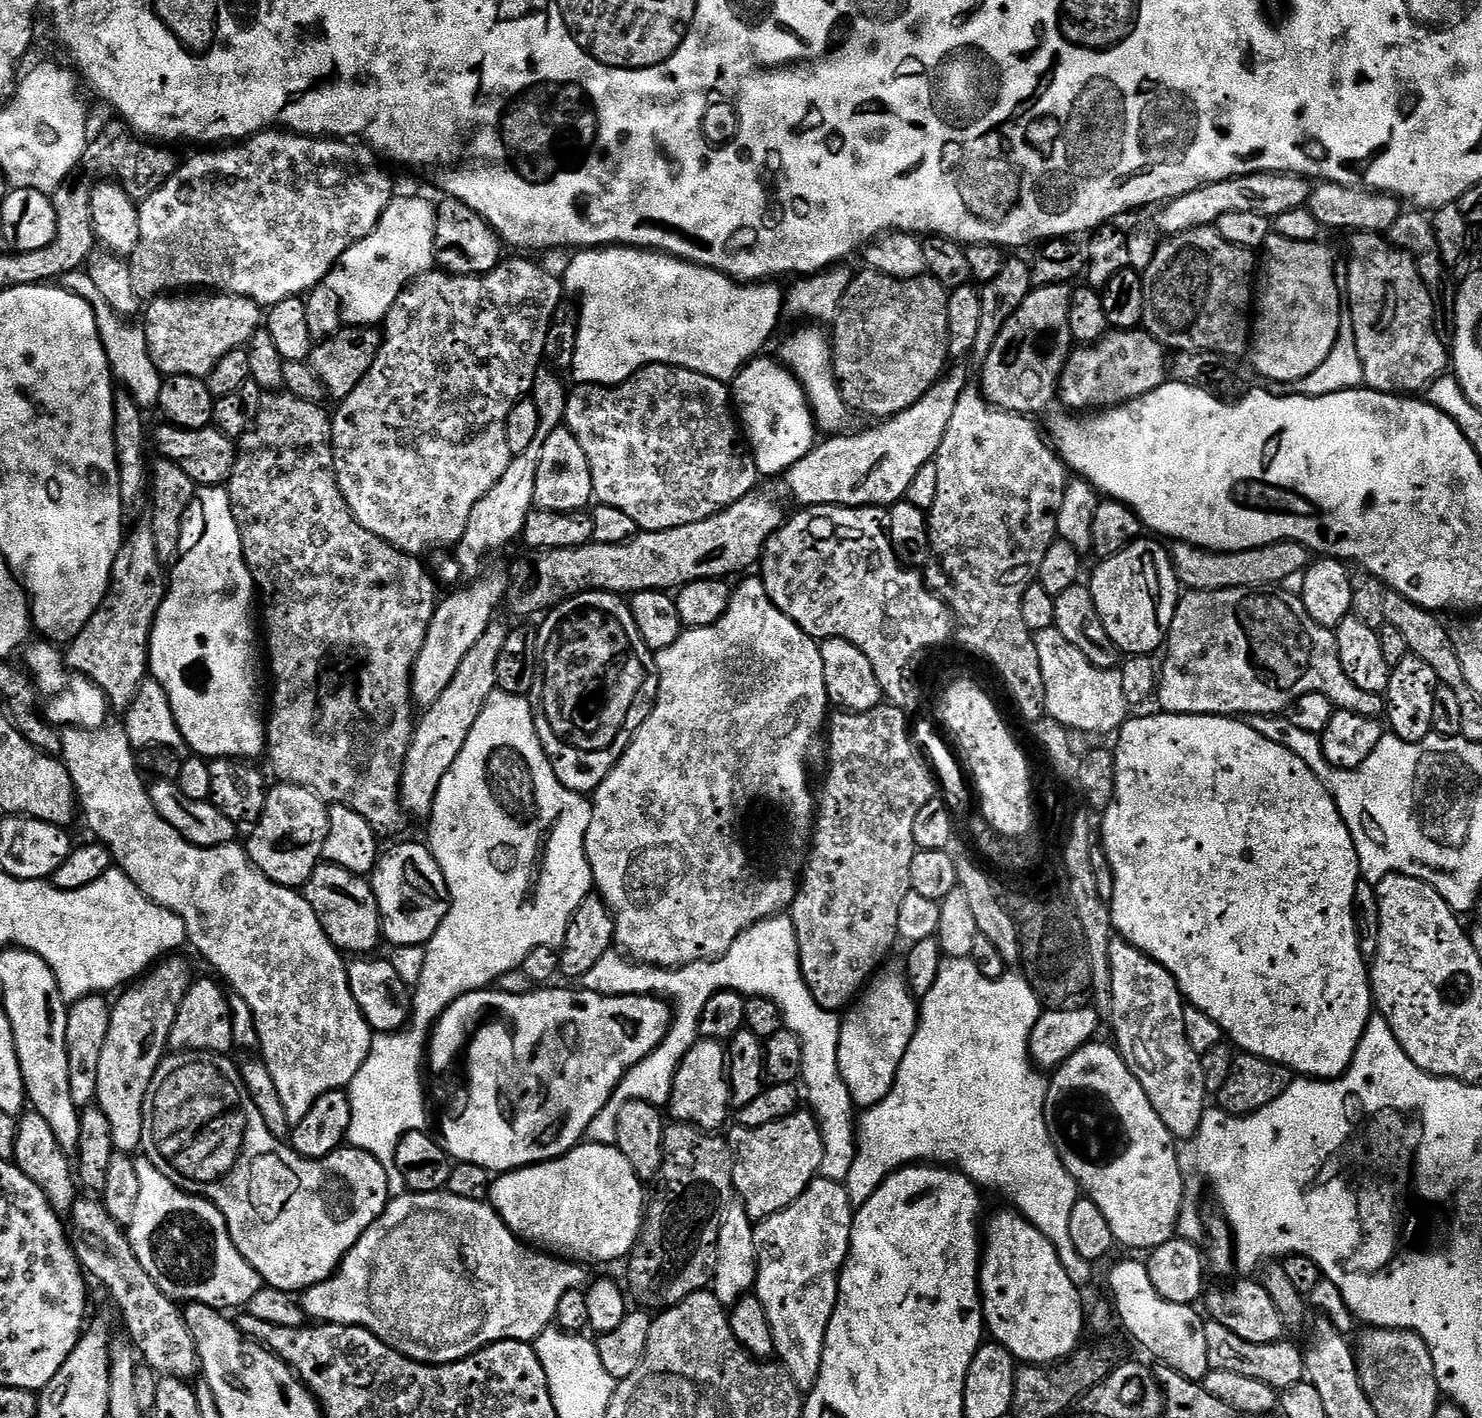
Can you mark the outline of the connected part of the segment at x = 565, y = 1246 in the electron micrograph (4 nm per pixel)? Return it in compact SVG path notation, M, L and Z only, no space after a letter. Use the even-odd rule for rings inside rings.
M581 1142L556 1160L545 1160L531 1168L517 1168L515 1172L497 1175L492 1181L490 1203L516 1239L540 1250L547 1250L561 1260L588 1264L608 1264L631 1256L646 1215L645 1185L640 1175L626 1162L626 1154L613 1145Z

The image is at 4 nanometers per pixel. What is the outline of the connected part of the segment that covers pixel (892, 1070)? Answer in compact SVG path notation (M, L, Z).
M891 964L877 971L859 999L843 1013L840 1022L838 1070L850 1090L853 1105L860 1110L872 1108L890 1094L902 1058L909 1055L917 1039L917 997L908 987L908 977L901 965L899 968Z

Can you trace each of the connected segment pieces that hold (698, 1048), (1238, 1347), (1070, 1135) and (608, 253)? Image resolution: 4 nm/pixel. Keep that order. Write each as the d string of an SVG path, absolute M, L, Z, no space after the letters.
M697 1039L674 1074L674 1086L666 1108L670 1116L672 1111L673 1121L690 1124L709 1134L721 1131L720 1127L730 1120L732 1108L732 1087L728 1084L728 1053L721 1041Z
M1208 1320L1206 1330L1206 1358L1211 1370L1230 1370L1234 1374L1243 1374L1245 1378L1258 1378L1258 1382L1266 1382L1266 1386L1283 1390L1301 1383L1305 1379L1304 1353L1295 1348L1288 1338L1269 1344L1246 1342L1246 1338L1238 1338L1238 1334L1230 1334L1226 1326Z
M1111 1043L1083 1044L1051 1073L1044 1113L1048 1132L1066 1170L1076 1179L1083 1195L1102 1210L1106 1222L1110 1222L1110 1230L1114 1230L1117 1245L1151 1250L1177 1235L1180 1209L1186 1203L1185 1173L1178 1152L1176 1156L1177 1141L1166 1130L1162 1118L1150 1106L1150 1098L1146 1098L1146 1090L1142 1090L1138 1078L1134 1078Z
M605 246L589 248L575 253L576 256L568 264L568 269L562 272L562 283L569 293L577 292L580 312L577 326L577 349L574 350L574 360L570 376L576 384L606 384L615 386L629 380L635 372L641 372L651 364L673 364L676 368L694 370L698 374L706 374L715 380L731 382L747 364L759 357L765 350L764 343L776 332L780 324L780 315L784 316L785 289L779 288L776 282L741 282L713 268L703 268L691 260L682 260L678 256L670 256L666 252L658 252L646 248L629 248L627 246Z

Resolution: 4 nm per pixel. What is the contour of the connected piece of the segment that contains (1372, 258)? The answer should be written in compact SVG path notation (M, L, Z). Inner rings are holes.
M1357 232L1351 237L1352 240L1352 261L1348 264L1348 284L1346 280L1346 307L1352 312L1354 318L1354 342L1358 342L1358 358L1362 358L1364 367L1364 384L1373 388L1376 392L1390 392L1393 394L1420 394L1427 389L1439 376L1445 375L1450 368L1450 352L1440 341L1436 333L1436 308L1432 305L1432 296L1429 285L1424 283L1416 261L1412 259L1409 252L1397 248L1391 239L1385 238L1379 232Z

